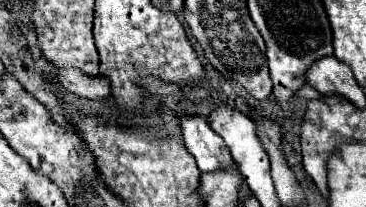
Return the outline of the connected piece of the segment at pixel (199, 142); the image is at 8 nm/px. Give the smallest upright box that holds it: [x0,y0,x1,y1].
[181,115,235,171]

